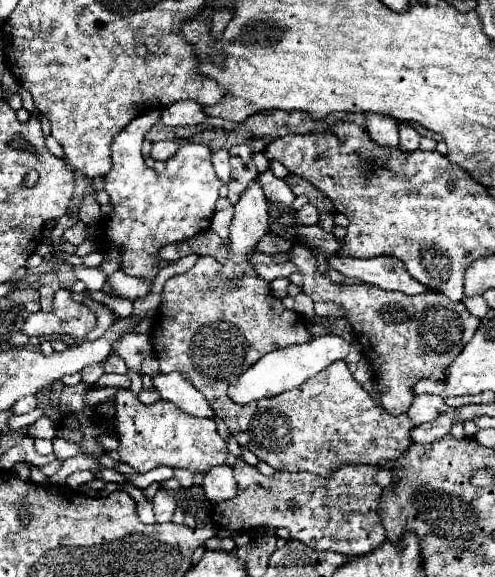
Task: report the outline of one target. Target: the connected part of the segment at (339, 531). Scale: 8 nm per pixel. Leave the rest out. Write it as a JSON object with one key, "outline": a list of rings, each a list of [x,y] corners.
{"outline":[[[238,457],[234,465],[238,495],[222,503],[210,503],[212,521],[216,527],[230,531],[284,527],[290,531],[292,539],[312,549],[336,551],[346,557],[366,555],[386,539],[384,527],[376,515],[382,495],[382,487],[374,483],[376,469],[378,465],[344,465],[330,477],[290,471],[276,471],[266,477]]]}

